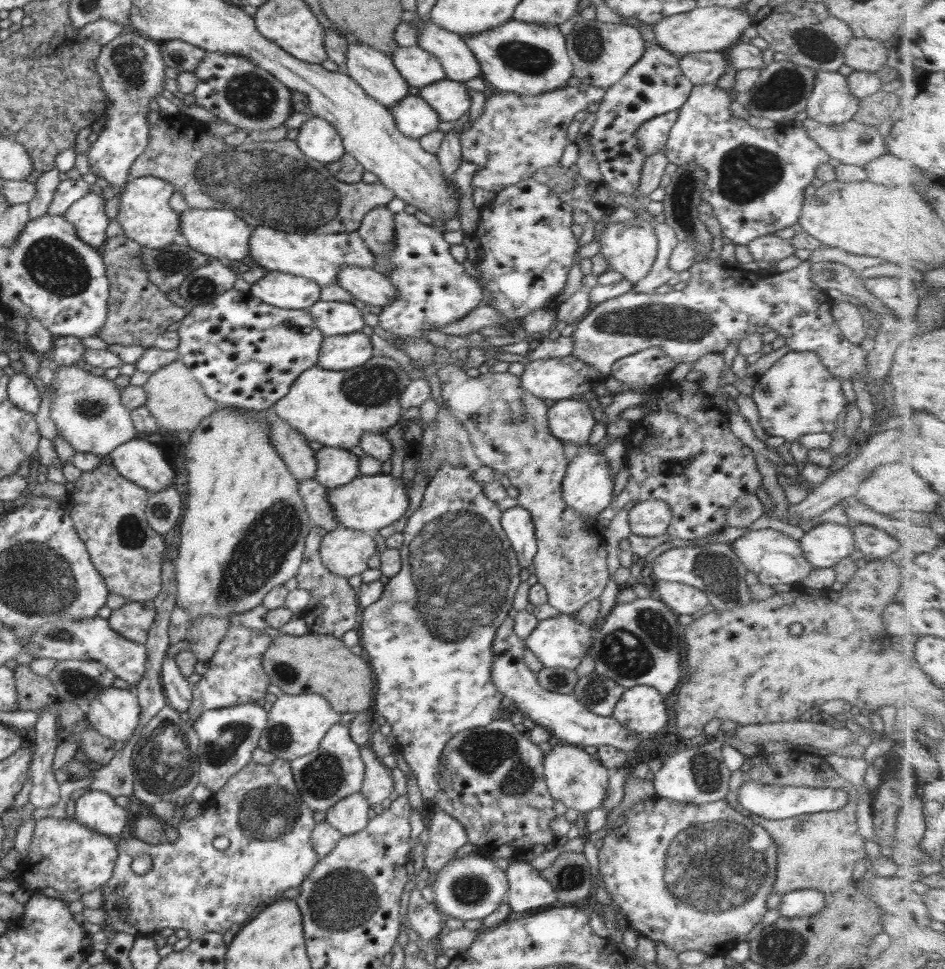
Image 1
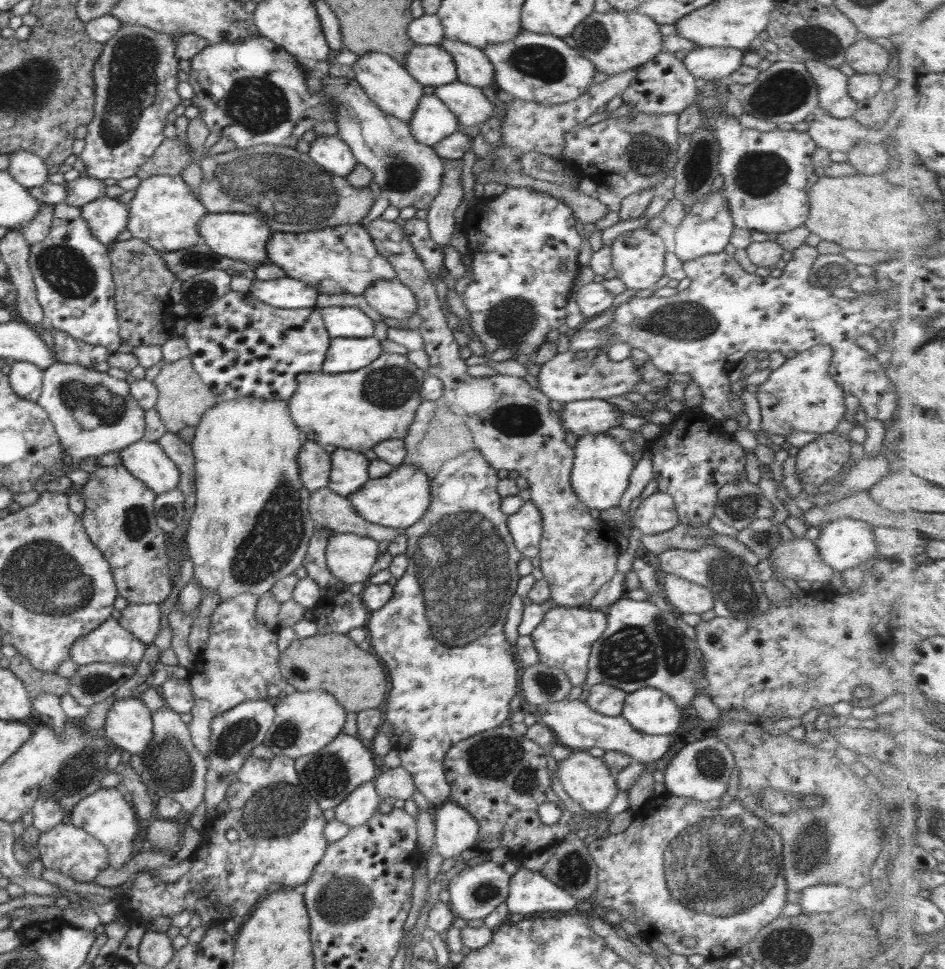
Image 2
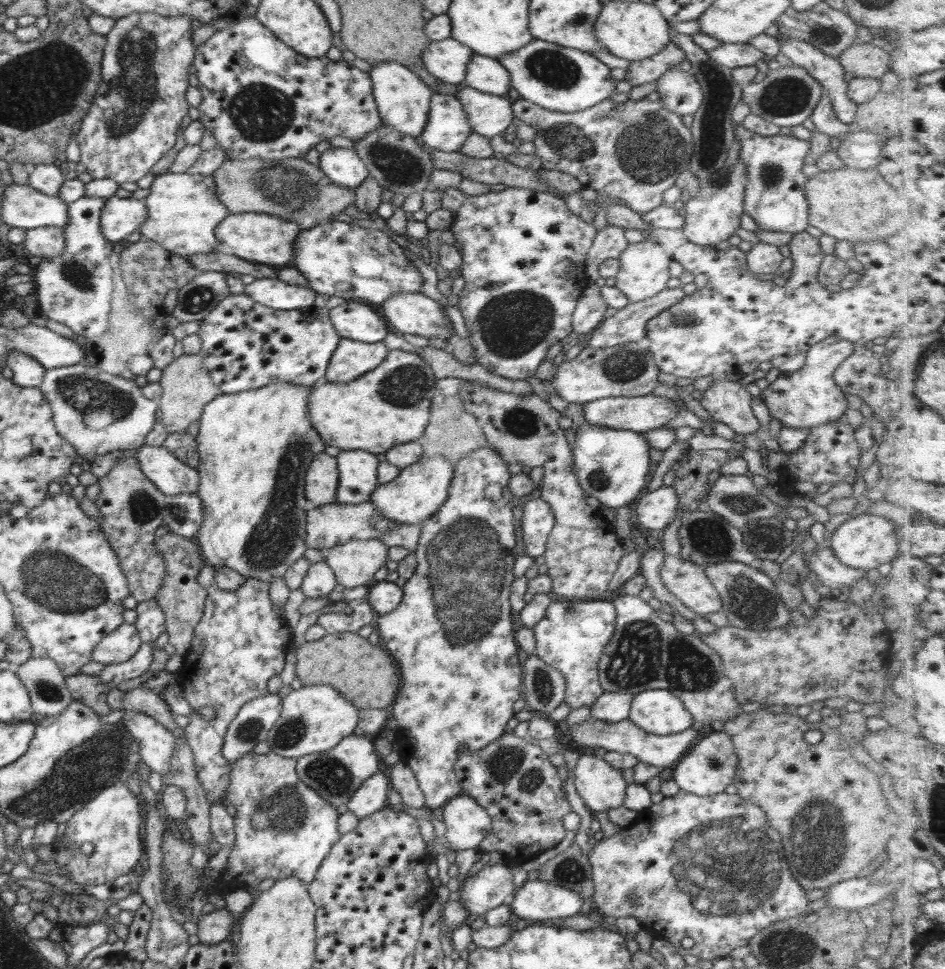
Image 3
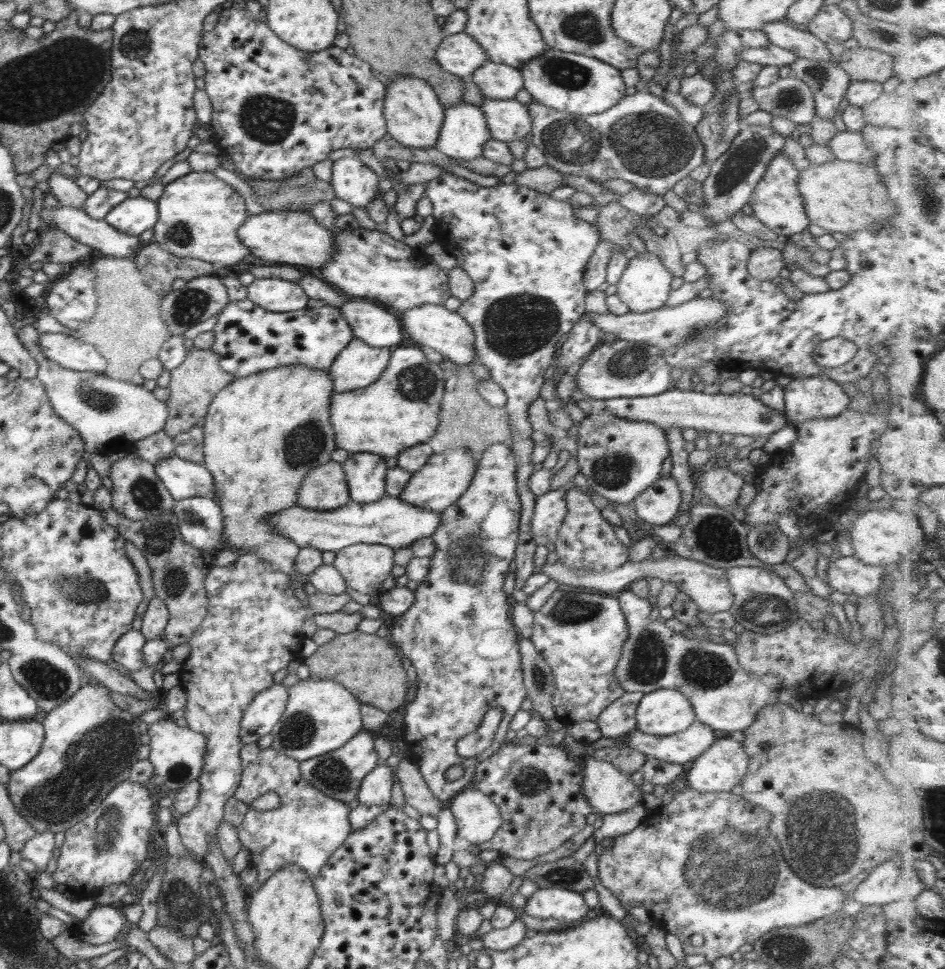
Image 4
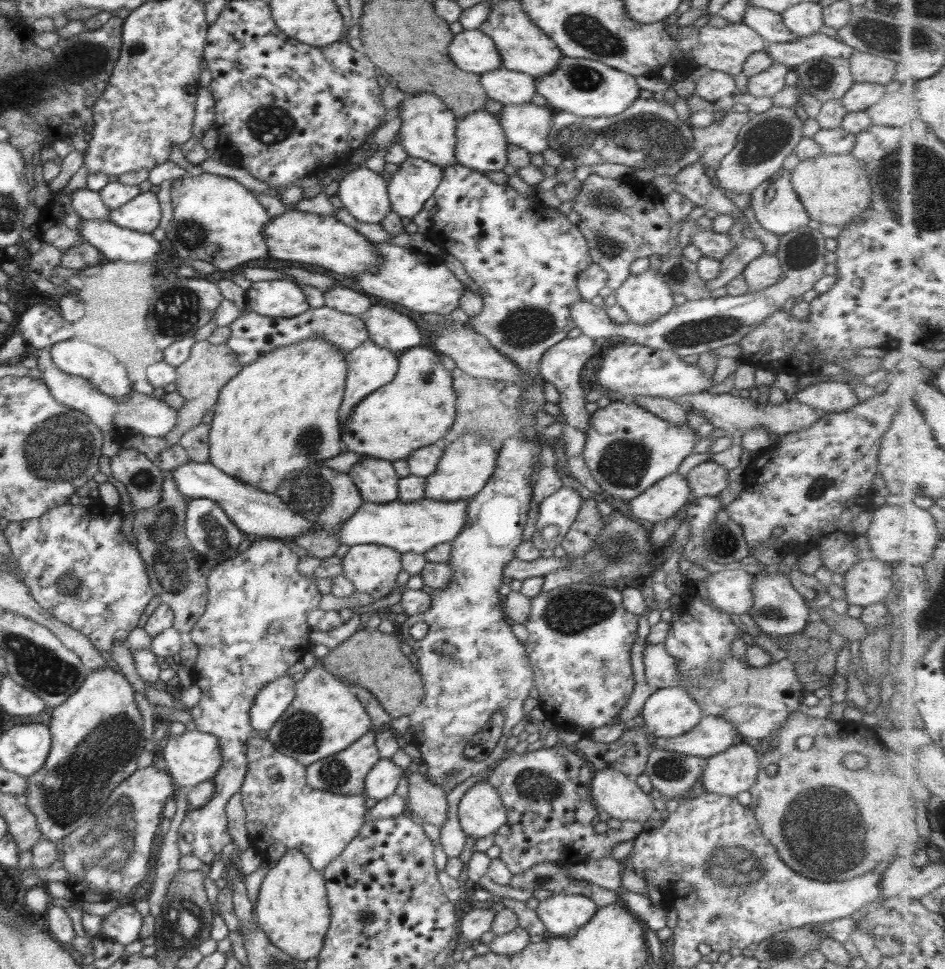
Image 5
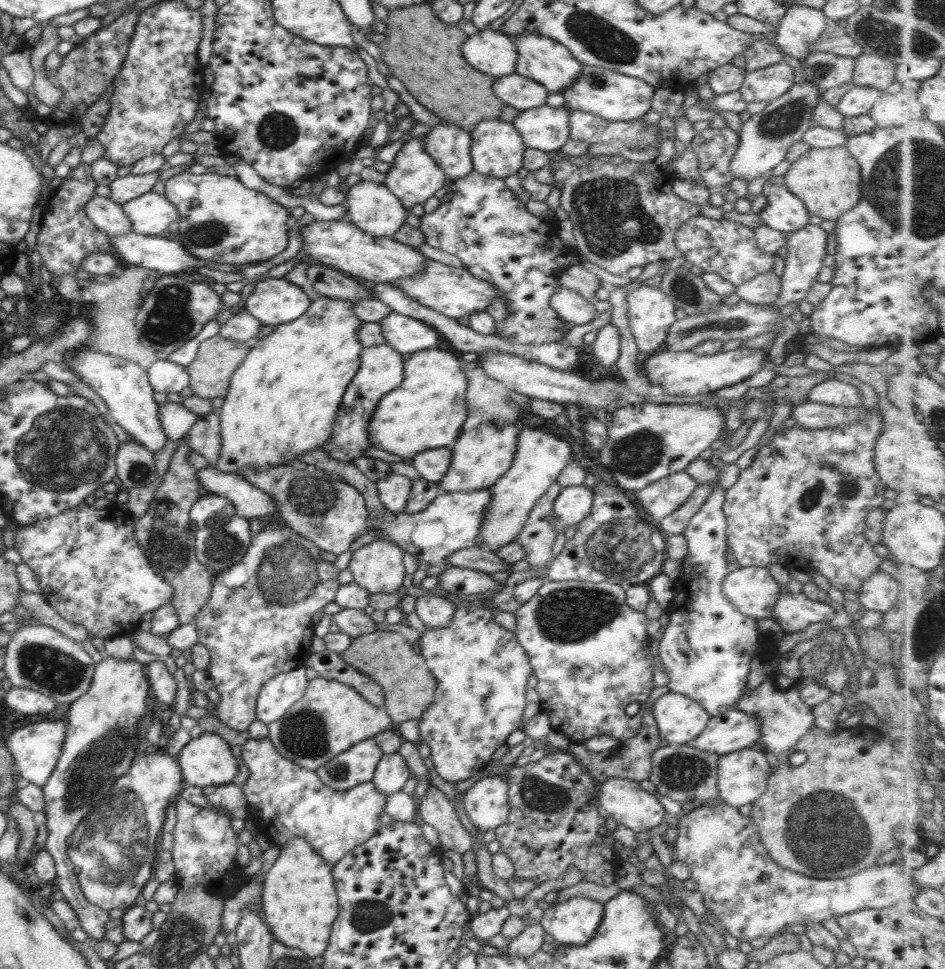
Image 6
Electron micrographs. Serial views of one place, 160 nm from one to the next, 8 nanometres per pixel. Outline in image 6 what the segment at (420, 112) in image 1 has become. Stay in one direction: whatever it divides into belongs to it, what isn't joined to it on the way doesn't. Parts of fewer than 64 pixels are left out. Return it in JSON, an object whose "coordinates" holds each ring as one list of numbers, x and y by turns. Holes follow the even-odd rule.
{"coordinates":[[489,119,478,122,476,128,470,131,471,159,473,170,480,174,494,178,504,179,516,174,523,167,525,148,523,136,510,122,502,122,500,119]]}

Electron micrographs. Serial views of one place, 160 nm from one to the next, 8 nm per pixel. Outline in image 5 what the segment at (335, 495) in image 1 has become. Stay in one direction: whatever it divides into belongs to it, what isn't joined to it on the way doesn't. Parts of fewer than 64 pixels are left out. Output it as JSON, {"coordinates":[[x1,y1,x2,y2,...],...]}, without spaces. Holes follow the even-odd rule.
{"coordinates":[[476,433,465,434,454,439,447,447,443,448,443,456,434,470,434,474,425,478,426,498,454,502,466,500,478,494,486,484,494,470,498,460,499,448,493,448,487,438,478,437]]}

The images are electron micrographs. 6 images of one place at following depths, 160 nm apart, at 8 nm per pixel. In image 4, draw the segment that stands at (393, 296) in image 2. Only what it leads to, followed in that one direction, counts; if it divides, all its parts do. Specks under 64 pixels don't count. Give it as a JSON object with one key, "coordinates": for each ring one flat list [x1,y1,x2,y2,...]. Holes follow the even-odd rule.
{"coordinates":[[423,304,400,311,398,315,402,322,402,331,412,337,415,343,434,350,442,358,454,362,457,368,468,368,478,360,476,346,474,346,476,335,456,311,450,311,444,305]]}

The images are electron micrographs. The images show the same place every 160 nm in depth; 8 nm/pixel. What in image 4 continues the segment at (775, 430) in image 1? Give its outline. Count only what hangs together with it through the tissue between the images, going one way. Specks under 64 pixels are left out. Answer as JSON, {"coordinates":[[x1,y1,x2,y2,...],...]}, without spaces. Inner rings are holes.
{"coordinates":[[836,337,816,345,812,357,814,363,824,369,832,369,850,363,857,353,856,345,846,338],[824,374,793,379,783,389,785,416,793,426,816,418,838,416,851,404,850,396,839,382]]}

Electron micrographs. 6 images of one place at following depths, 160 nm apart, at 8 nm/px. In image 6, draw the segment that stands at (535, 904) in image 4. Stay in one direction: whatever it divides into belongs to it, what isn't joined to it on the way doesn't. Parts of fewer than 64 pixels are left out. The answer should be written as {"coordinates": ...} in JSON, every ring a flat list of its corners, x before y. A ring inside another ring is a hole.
{"coordinates":[[584,897,552,903,544,911,541,925,561,945,584,946,592,942,604,914,604,905]]}

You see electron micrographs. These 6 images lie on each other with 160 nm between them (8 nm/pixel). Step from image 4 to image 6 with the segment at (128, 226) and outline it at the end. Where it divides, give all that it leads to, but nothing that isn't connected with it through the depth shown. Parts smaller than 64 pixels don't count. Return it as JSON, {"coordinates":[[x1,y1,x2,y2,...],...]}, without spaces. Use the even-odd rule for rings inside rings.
{"coordinates":[[147,192,125,202,123,211,130,219,132,232,160,237,164,230,175,230,179,224,177,208,163,195]]}

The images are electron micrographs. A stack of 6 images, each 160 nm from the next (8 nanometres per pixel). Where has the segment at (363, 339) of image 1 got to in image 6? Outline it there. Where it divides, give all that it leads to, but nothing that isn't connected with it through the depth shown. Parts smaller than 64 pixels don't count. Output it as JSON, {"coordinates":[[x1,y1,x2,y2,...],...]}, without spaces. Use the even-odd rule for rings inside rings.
{"coordinates":[[382,344,378,346,364,347,360,356,360,369,352,378,346,393,342,398,342,403,338,409,336,420,334,421,329,440,326,440,320,450,329,454,336,462,346,462,353,464,355,459,364,457,364,449,372,447,369,441,369,422,378,406,378,402,392,390,396,390,404,381,404,362,406,356,396,352,390,345]]}

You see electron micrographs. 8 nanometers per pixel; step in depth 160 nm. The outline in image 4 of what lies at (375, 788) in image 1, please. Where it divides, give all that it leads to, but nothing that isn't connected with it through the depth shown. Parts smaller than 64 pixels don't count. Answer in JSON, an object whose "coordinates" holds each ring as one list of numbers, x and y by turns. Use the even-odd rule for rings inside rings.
{"coordinates":[[408,756,400,759,394,771,400,780,406,805,414,807,421,815,437,817,444,804,432,794,418,765]]}

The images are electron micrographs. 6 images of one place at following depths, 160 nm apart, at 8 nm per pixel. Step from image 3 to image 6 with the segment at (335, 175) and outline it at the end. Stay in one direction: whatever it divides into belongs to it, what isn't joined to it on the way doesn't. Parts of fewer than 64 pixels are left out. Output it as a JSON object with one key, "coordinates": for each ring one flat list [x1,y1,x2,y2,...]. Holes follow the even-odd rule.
{"coordinates":[[361,180,345,188,348,220,374,237,394,238,409,211,386,185]]}

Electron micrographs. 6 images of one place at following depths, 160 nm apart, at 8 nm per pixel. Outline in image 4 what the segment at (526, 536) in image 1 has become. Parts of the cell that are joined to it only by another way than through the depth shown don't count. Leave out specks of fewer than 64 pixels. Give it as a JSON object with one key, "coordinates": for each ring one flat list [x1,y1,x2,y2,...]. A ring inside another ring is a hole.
{"coordinates":[[564,488,550,490,535,498,534,512,531,518,533,541,537,545,546,545,557,539,560,526,567,515,566,491]]}

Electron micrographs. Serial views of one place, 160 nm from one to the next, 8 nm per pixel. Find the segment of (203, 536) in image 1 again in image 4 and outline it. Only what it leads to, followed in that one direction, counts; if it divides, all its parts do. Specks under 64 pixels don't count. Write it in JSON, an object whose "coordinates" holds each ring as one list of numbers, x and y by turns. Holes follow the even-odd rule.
{"coordinates":[[296,364,266,370,252,374,246,378,233,379,230,385,220,390,220,392,214,396,206,413,205,423,203,425,203,453,205,461,203,466,210,471,214,479,215,496,217,496,215,501,220,505,223,514,223,537,225,538,224,544,226,548,236,549,239,554,254,553,260,560,269,562,278,571,290,576,295,574,295,560,301,548,297,544,294,544,289,538,283,537,278,533,273,533,267,518,269,518,271,514,275,514,275,512,280,512,281,510,286,510,289,506,296,505,297,492,306,474,308,474,310,470,326,465,332,460,331,456,336,448,336,442,335,432,331,427,329,408,330,400,332,400,332,394,334,393,330,370,310,369,310,367]]}

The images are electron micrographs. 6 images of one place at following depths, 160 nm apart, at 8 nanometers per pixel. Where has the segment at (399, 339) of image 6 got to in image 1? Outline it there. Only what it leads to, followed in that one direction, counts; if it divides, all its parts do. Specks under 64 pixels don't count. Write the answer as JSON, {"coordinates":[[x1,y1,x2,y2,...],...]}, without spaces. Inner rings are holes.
{"coordinates":[[318,299,309,311,324,337,360,332,366,326,362,310,349,302]]}

